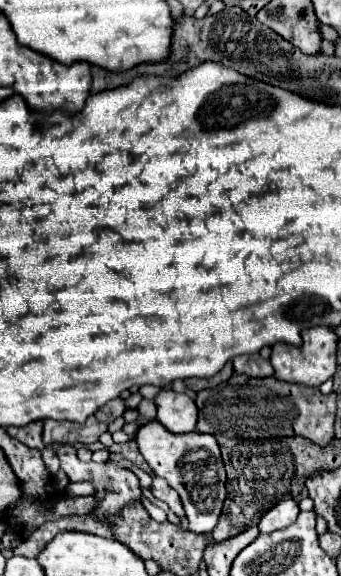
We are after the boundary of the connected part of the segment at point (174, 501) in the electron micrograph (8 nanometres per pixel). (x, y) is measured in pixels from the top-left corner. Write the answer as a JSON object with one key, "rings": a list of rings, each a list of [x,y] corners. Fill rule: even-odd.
{"rings":[[[154,478],[152,480],[152,486],[150,486],[150,490],[152,490],[152,494],[158,498],[158,500],[162,500],[162,502],[166,502],[168,506],[170,506],[170,510],[176,514],[176,516],[180,516],[180,518],[184,518],[184,508],[182,508],[182,502],[180,502],[180,496],[164,482],[164,478]]]}

